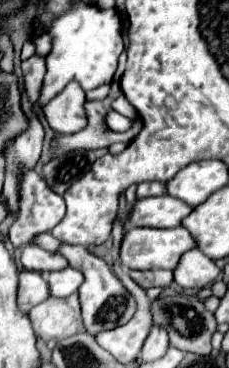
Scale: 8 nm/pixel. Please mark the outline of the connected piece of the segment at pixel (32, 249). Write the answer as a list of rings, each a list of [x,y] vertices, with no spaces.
[[[29,243],[23,247],[21,263],[25,269],[31,271],[41,271],[41,273],[51,273],[51,271],[61,271],[67,267],[67,259],[61,253],[51,253],[41,249],[35,243]]]

